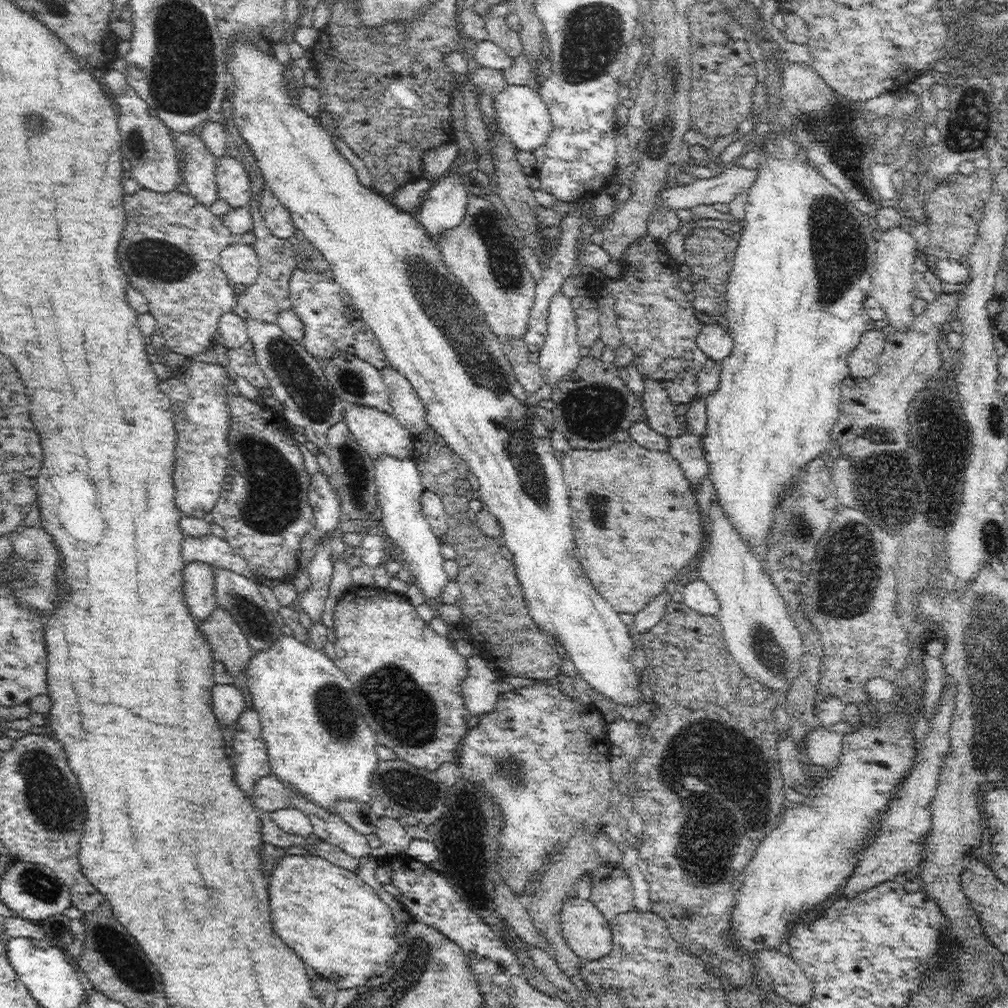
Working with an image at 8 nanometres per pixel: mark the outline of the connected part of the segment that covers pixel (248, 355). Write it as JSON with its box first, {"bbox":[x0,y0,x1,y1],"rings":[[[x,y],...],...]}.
{"bbox":[228,340,270,390],"rings":[[[248,340],[242,348],[238,350],[228,350],[229,368],[236,374],[244,377],[246,382],[250,382],[258,390],[268,390],[270,381],[266,378],[266,373],[262,367],[253,361],[254,342]]]}

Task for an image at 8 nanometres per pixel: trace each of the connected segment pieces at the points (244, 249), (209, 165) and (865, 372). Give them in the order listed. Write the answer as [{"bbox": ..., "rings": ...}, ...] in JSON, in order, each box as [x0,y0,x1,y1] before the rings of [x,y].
[{"bbox":[220,243,262,285],"rings":[[[230,243],[220,253],[220,263],[234,284],[252,285],[262,269],[257,254],[254,244]]]},{"bbox":[173,133,219,208],"rings":[[[173,133],[176,146],[179,152],[184,154],[185,165],[185,185],[190,189],[189,195],[196,198],[196,200],[205,207],[210,208],[219,198],[218,187],[216,184],[216,159],[206,150],[206,147],[201,143],[200,137],[187,134]]]},{"bbox":[847,330,887,383],"rings":[[[865,330],[858,346],[847,358],[850,379],[855,383],[860,378],[874,376],[879,367],[879,356],[887,336],[884,330]]]}]

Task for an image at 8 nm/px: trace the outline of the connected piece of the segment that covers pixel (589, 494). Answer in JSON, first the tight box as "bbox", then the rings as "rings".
{"bbox":[559,440,703,615],"rings":[[[630,440],[628,443],[616,443],[605,450],[586,450],[571,447],[568,452],[564,453],[564,456],[560,456],[559,460],[563,465],[564,479],[571,487],[574,536],[576,542],[578,542],[576,551],[578,551],[580,562],[584,565],[584,569],[588,571],[590,579],[596,583],[599,592],[616,607],[616,610],[634,615],[638,614],[646,604],[650,603],[654,596],[658,596],[662,590],[665,590],[666,584],[670,582],[672,577],[676,576],[681,567],[692,562],[701,548],[703,530],[699,509],[696,504],[695,494],[690,489],[690,482],[685,476],[680,462],[674,459],[669,452],[643,448],[635,440]]]}

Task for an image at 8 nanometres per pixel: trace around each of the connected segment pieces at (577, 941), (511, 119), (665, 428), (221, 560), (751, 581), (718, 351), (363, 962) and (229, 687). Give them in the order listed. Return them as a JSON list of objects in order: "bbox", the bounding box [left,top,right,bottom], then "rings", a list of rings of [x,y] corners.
[{"bbox":[560,895,612,963],"rings":[[[573,895],[560,909],[564,943],[585,963],[608,957],[612,950],[611,929],[600,911],[586,899]]]},{"bbox":[495,85,554,152],"rings":[[[532,85],[506,86],[500,91],[500,94],[497,94],[495,104],[500,129],[512,139],[514,144],[520,147],[520,150],[533,152],[550,138],[550,134],[554,130],[551,111],[540,96],[538,89],[532,87]]]},{"bbox":[640,373,681,438],"rings":[[[648,373],[641,375],[643,389],[640,395],[648,415],[647,422],[654,430],[672,438],[681,431],[681,427],[675,421],[678,407],[670,400],[668,393],[656,377]]]},{"bbox":[184,534,255,578],"rings":[[[212,534],[198,538],[188,538],[184,542],[184,559],[202,559],[212,563],[215,570],[231,570],[236,574],[255,578],[253,572],[245,565],[244,559],[238,556],[230,546],[227,538],[219,538]]]},{"bbox":[700,503,804,696],"rings":[[[712,503],[709,512],[713,525],[708,550],[700,560],[700,576],[715,594],[720,604],[719,621],[727,644],[727,651],[742,674],[757,682],[772,694],[784,696],[804,674],[804,641],[786,600],[764,571],[762,560],[754,558],[733,533],[719,506]]]},{"bbox":[696,321,733,360],"rings":[[[717,321],[701,323],[696,342],[714,359],[722,360],[733,347],[733,338]]]},{"bbox":[270,855,400,988],"rings":[[[290,855],[278,866],[270,882],[270,908],[276,932],[284,942],[288,942],[310,968],[320,972],[322,978],[336,980],[336,988],[356,988],[374,976],[382,976],[400,944],[398,920],[376,890],[359,875],[346,872],[318,855]]]},{"bbox":[212,684,247,726],"rings":[[[218,684],[212,690],[214,712],[222,726],[231,726],[240,711],[247,705],[240,689],[234,684]]]}]

